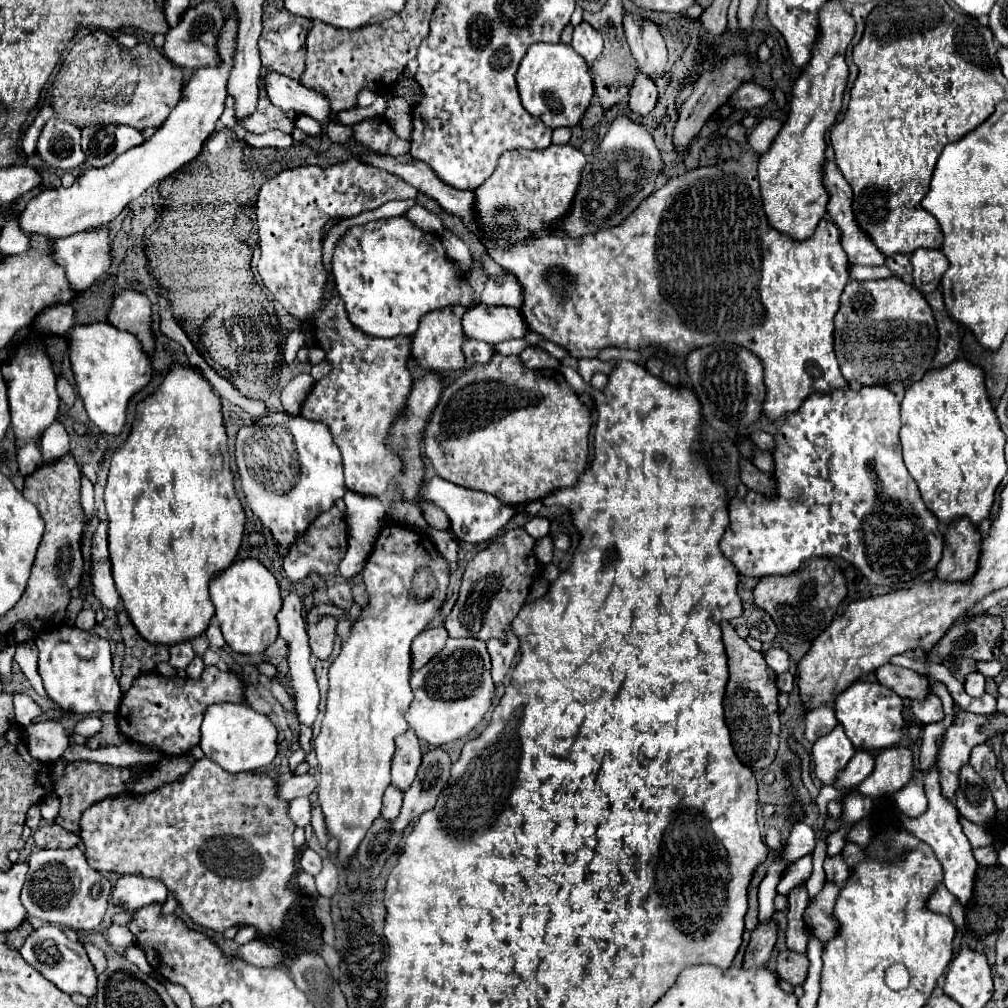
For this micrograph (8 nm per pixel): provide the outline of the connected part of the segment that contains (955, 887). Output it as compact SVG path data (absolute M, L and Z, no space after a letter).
M933 766L933 770L929 774L925 774L925 794L927 794L927 800L929 800L929 808L927 808L925 814L917 816L917 818L909 818L909 820L907 818L905 820L893 818L893 822L897 826L903 826L905 830L909 830L919 840L923 840L925 844L931 846L935 858L939 860L939 864L943 868L943 884L965 906L971 900L971 892L973 892L973 884L975 884L975 872L977 872L977 862L973 858L971 844L969 844L967 836L961 830L957 808L947 798L943 798L943 794L941 794L939 772L937 772L935 766Z

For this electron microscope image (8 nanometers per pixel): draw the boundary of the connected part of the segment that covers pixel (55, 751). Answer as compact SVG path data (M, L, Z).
M43 720L25 728L25 740L29 754L43 764L51 764L63 756L69 746L69 736L61 722Z

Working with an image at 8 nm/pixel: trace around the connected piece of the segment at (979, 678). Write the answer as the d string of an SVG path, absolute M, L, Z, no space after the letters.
M973 672L965 680L965 690L969 696L983 696L985 694L985 676L981 672Z

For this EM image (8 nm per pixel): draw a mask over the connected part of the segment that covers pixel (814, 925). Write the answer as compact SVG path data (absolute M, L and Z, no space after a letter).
M826 882L823 890L807 904L803 920L809 932L825 946L837 934L837 918L833 916L833 904L837 902L837 892L841 888L833 882Z

